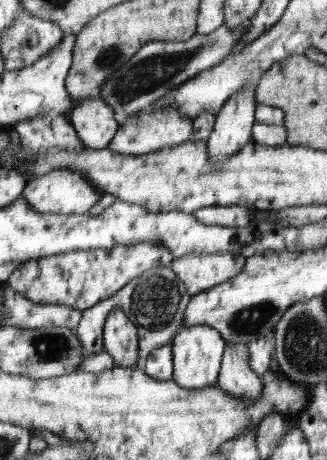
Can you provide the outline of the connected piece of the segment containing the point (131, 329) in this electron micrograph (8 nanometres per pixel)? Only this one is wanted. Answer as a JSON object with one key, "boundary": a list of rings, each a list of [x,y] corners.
{"boundary":[[[116,309],[103,328],[103,346],[112,356],[115,366],[125,369],[136,367],[138,358],[138,332],[136,323],[122,309]]]}

